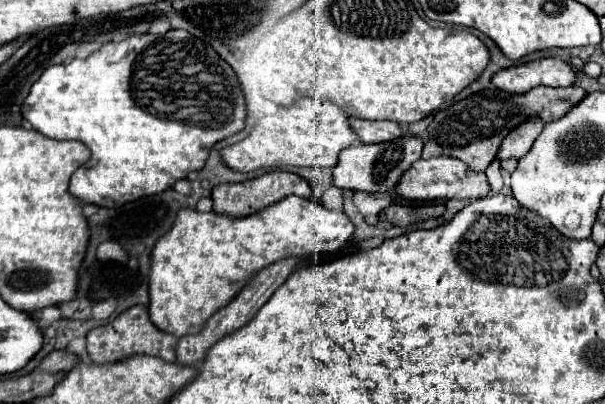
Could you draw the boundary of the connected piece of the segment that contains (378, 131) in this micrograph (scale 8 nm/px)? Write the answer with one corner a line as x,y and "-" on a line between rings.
350,118
350,126
356,130
360,142
364,142
364,144
380,144
380,142
390,142
390,140
404,136
402,124
390,122
390,120
372,122
372,120

